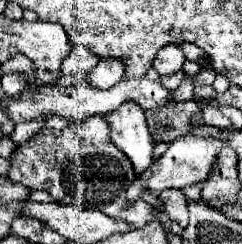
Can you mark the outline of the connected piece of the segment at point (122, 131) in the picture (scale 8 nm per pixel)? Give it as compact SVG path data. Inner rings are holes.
M125 102L117 112L105 118L111 126L111 142L131 160L135 174L143 174L153 158L153 136L147 126L145 112L131 102Z

